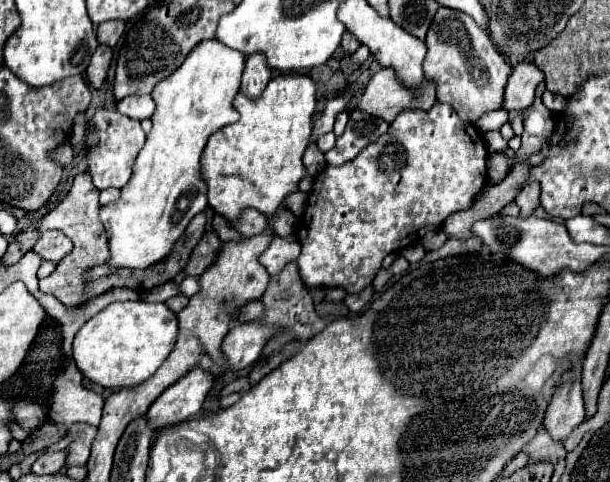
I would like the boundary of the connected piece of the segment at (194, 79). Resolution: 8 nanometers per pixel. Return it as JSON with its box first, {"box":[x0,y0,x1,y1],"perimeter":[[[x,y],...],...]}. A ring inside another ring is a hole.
{"box":[87,38,245,278],"perimeter":[[[217,38],[199,42],[185,62],[155,86],[151,98],[157,104],[153,128],[139,152],[133,176],[121,190],[121,198],[101,208],[101,220],[107,230],[111,260],[101,264],[87,278],[111,274],[115,268],[147,268],[163,260],[187,222],[207,208],[207,186],[201,176],[201,152],[213,132],[239,120],[231,102],[239,90],[245,54],[223,46]]]}

